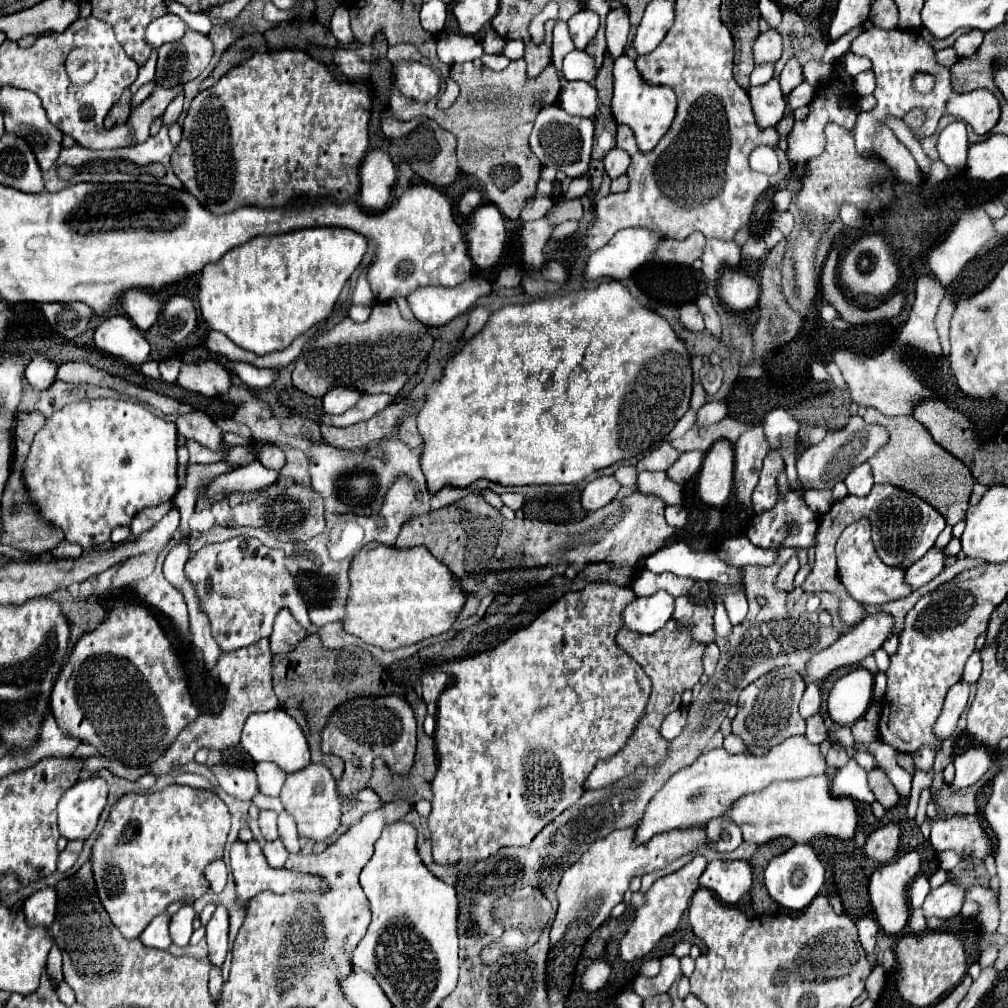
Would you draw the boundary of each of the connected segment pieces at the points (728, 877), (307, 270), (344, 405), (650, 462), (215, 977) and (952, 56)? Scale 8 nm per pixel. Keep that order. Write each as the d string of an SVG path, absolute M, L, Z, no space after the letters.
M712 860L700 876L700 886L712 890L722 902L736 904L752 886L748 860Z
M302 228L280 236L258 236L206 266L198 276L198 304L210 330L226 334L236 346L264 356L288 348L334 310L338 294L366 252L366 238L348 228Z
M332 386L324 396L322 396L322 410L326 414L344 414L346 410L354 408L362 398L366 396L366 392L358 390L358 388L350 388L350 386Z
M664 442L660 448L656 448L654 452L650 452L648 456L644 456L636 464L636 472L640 474L642 470L668 470L680 456L682 456L682 452L678 452L668 442Z
M210 970L210 994L212 994L212 998L214 1000L218 1000L218 996L220 996L220 990L222 990L222 984L224 984L224 980L222 980L222 974L220 974L220 970Z
M944 48L944 50L938 50L938 52L936 52L936 62L938 62L940 66L950 68L956 60L958 60L958 56L956 56L956 52L954 52L952 48Z

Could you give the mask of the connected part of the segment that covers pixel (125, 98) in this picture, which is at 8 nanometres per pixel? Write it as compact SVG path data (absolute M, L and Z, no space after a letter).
M124 90L122 96L120 96L120 100L112 106L112 110L108 112L108 116L104 120L106 128L114 128L114 126L120 126L120 124L126 122L128 114L130 114L130 98L132 98L130 90Z

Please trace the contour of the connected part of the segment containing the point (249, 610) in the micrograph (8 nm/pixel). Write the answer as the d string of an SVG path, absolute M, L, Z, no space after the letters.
M240 536L218 544L206 544L188 560L186 576L200 596L200 606L212 624L212 636L222 650L252 646L268 638L280 608L290 608L296 620L310 630L308 604L298 592L296 578L284 566L284 552L268 548L256 538Z

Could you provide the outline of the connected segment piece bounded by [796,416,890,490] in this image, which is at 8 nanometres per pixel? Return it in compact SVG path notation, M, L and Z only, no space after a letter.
M852 416L844 428L830 430L822 442L810 446L802 454L802 458L798 458L796 468L798 468L798 478L800 478L802 488L804 490L834 488L834 484L842 482L854 466L868 462L868 458L872 458L874 452L882 450L882 446L886 446L886 442L890 442L890 436L886 434L886 430L880 424L868 424L860 416Z

